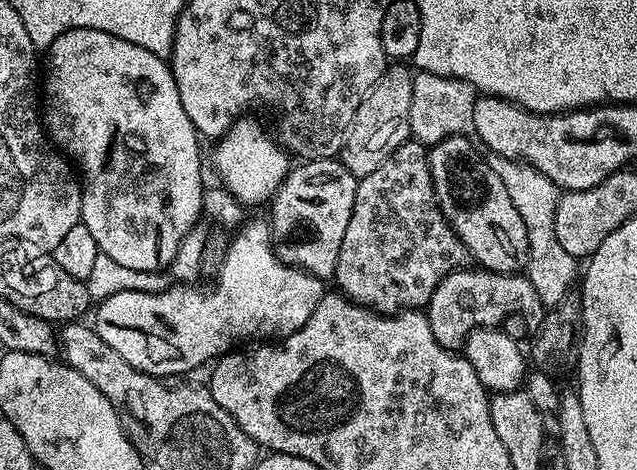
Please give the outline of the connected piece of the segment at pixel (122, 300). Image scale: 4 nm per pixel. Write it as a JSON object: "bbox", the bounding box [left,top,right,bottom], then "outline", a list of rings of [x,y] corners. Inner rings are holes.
{"bbox":[94,222,326,380],"outline":[[[250,222],[241,225],[238,230],[240,235],[236,234],[231,239],[220,277],[207,287],[209,290],[203,290],[200,286],[172,284],[157,294],[118,292],[97,305],[100,307],[96,310],[94,328],[98,336],[102,336],[102,340],[106,340],[106,344],[110,344],[110,348],[114,348],[114,352],[126,360],[126,364],[138,368],[143,374],[164,380],[169,377],[167,374],[188,374],[203,362],[211,363],[221,354],[229,353],[237,344],[247,343],[244,342],[247,338],[268,340],[271,334],[287,336],[298,332],[298,328],[310,320],[314,308],[318,308],[323,300],[326,293],[325,279],[305,274],[295,266],[287,266],[275,252],[269,223]]]}

